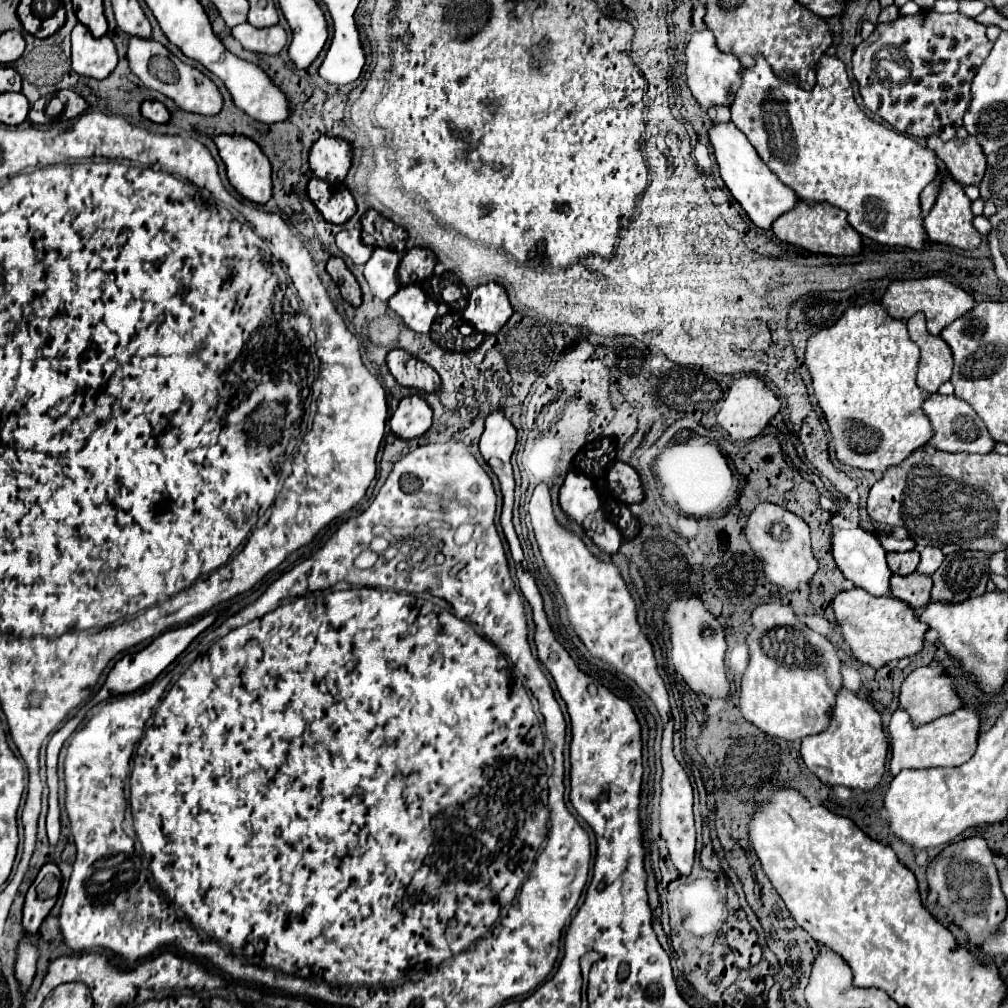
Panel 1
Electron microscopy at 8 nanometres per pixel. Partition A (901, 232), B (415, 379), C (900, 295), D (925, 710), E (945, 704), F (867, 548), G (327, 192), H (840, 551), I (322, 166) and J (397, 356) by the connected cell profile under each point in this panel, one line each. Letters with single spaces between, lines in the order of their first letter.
A
B J
C
D E
F H
G
I

